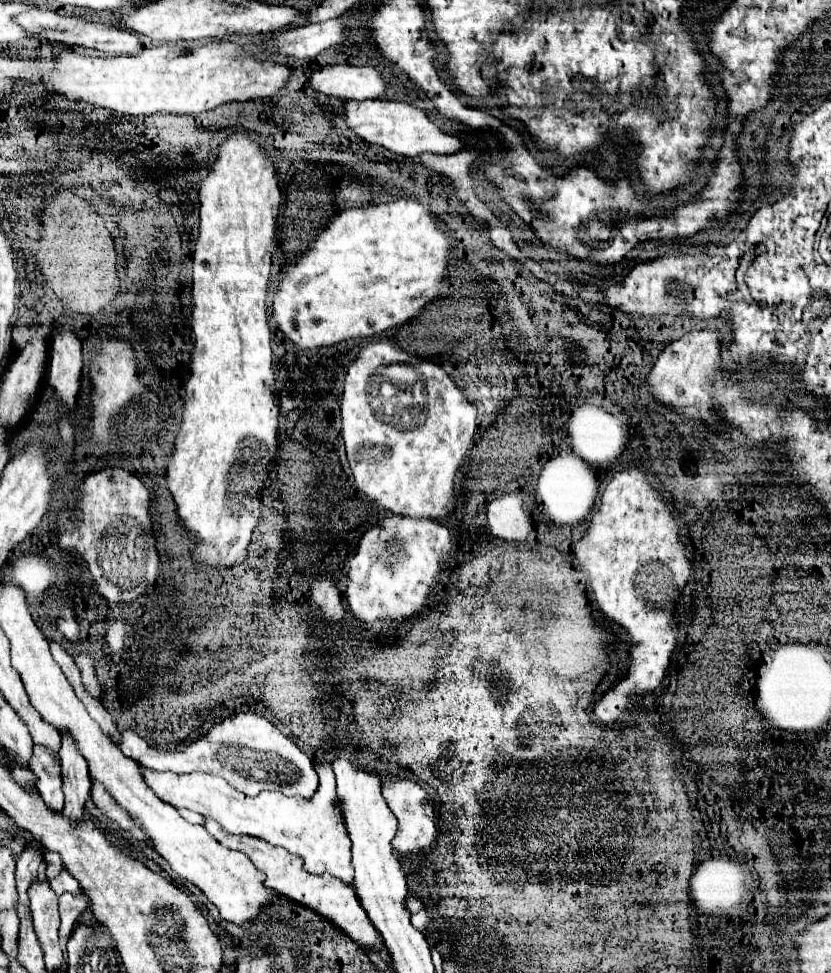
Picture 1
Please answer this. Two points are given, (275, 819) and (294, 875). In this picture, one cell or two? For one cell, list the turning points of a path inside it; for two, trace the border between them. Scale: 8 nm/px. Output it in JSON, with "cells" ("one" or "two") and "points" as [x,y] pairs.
{"cells":"two","points":[[239,835],[256,837],[257,839],[267,841],[271,845],[286,849],[289,853],[303,858],[307,871],[319,875],[330,873],[334,877]]}

